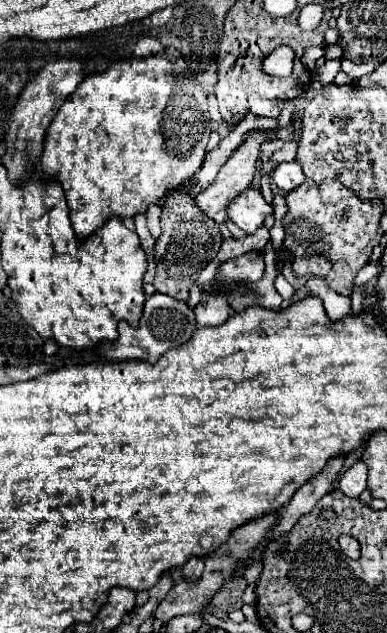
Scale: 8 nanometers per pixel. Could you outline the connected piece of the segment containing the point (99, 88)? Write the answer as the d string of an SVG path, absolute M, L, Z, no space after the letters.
M147 56L121 60L111 64L103 74L87 76L67 98L67 104L59 108L47 130L39 162L41 174L45 182L55 180L61 184L71 226L79 240L95 234L95 230L113 216L123 220L147 212L147 206L157 204L169 190L181 188L203 164L211 134L207 96L203 92L167 92L167 88L173 86L171 82L177 82L181 76L173 74L163 82L161 70L163 66L153 62L153 56Z

